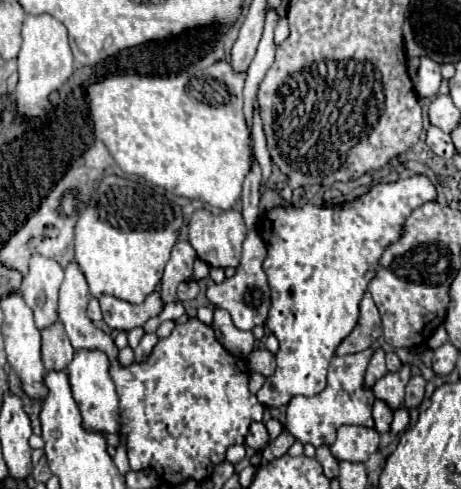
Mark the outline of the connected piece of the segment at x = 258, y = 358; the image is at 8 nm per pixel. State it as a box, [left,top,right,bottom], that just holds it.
[248,350,276,378]

